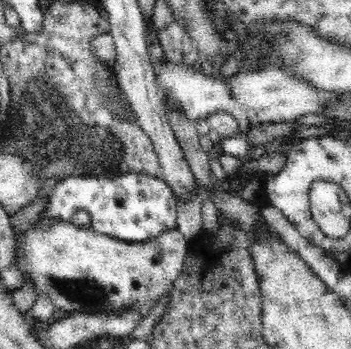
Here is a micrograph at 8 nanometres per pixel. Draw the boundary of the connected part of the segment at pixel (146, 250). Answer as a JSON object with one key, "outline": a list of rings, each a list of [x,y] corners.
{"outline":[[[62,220],[62,222],[52,222],[52,224],[48,224],[48,226],[44,226],[44,228],[30,228],[28,232],[26,232],[26,236],[24,236],[24,240],[22,242],[18,242],[16,244],[16,248],[18,248],[18,268],[28,276],[28,278],[32,278],[34,280],[34,286],[36,286],[36,290],[38,292],[46,292],[50,298],[52,298],[52,302],[56,304],[57,308],[62,308],[62,310],[66,310],[67,313],[71,314],[74,312],[86,312],[88,314],[120,314],[120,312],[124,312],[126,308],[135,308],[135,310],[139,310],[142,318],[148,316],[150,314],[150,310],[156,306],[156,302],[164,296],[164,294],[168,294],[173,289],[173,284],[176,280],[176,277],[182,272],[184,261],[186,258],[188,243],[186,237],[180,232],[178,227],[171,228],[166,232],[162,232],[158,236],[154,238],[146,240],[146,242],[135,243],[123,241],[99,232],[96,232],[89,229],[82,229],[80,227],[76,227],[72,223],[66,220]]]}

